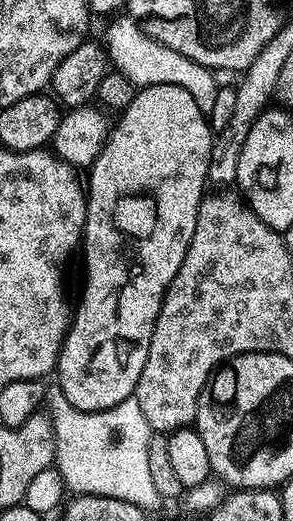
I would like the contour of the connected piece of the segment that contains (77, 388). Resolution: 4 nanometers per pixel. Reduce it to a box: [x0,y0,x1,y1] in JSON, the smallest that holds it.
[54,84,214,412]

